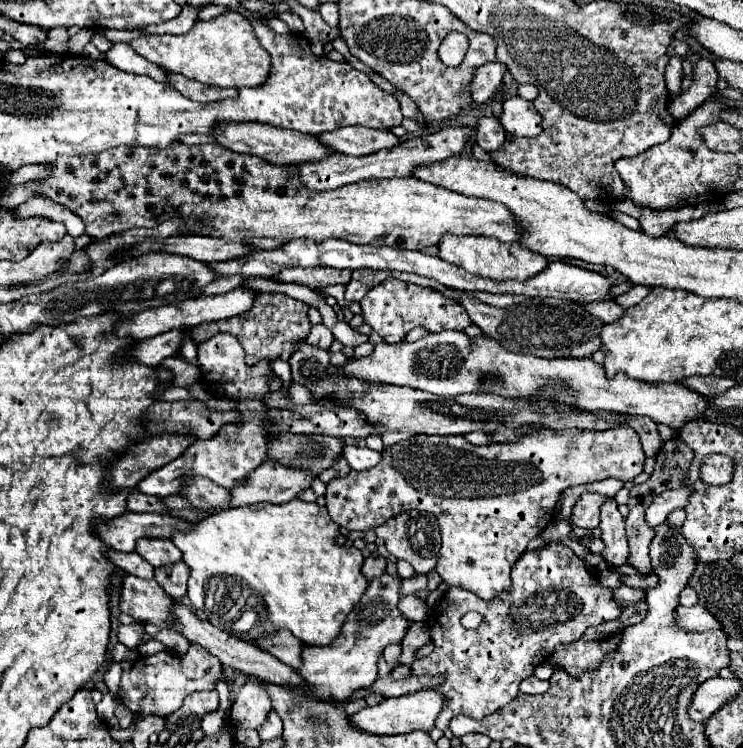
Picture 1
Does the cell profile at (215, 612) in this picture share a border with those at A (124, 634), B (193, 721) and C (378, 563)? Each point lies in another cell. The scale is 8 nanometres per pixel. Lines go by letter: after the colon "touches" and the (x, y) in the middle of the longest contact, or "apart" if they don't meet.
A: apart
B: apart
C: touches (362, 573)

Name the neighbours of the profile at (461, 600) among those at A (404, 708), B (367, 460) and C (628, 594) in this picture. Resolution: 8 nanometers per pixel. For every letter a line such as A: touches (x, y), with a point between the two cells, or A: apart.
A: touches (442, 705)
B: apart
C: touches (616, 600)

